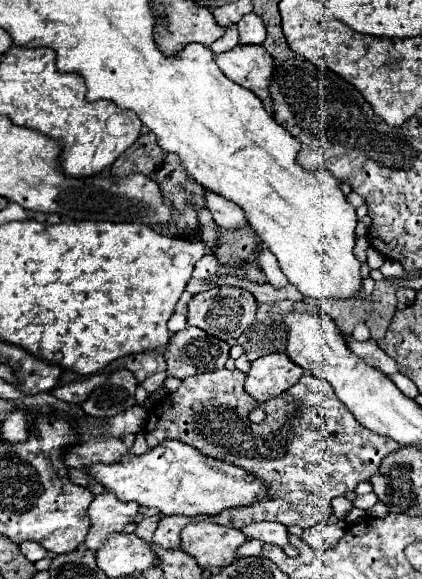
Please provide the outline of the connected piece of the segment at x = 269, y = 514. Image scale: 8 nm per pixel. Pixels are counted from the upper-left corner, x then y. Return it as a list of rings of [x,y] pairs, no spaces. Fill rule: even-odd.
[[[221,368],[185,378],[177,392],[167,394],[149,412],[145,438],[149,446],[173,438],[197,448],[205,456],[239,466],[263,480],[267,498],[243,508],[225,508],[215,516],[163,516],[153,534],[153,542],[159,548],[181,550],[181,530],[199,520],[211,520],[233,528],[243,528],[261,520],[311,528],[333,514],[333,498],[345,496],[353,492],[359,482],[371,480],[371,476],[379,472],[383,458],[401,448],[395,440],[363,428],[335,396],[331,384],[317,376],[305,374],[287,392],[267,402],[259,402],[247,394],[243,382],[245,374],[237,368]],[[257,404],[265,410],[265,420],[259,424],[249,420]]]

